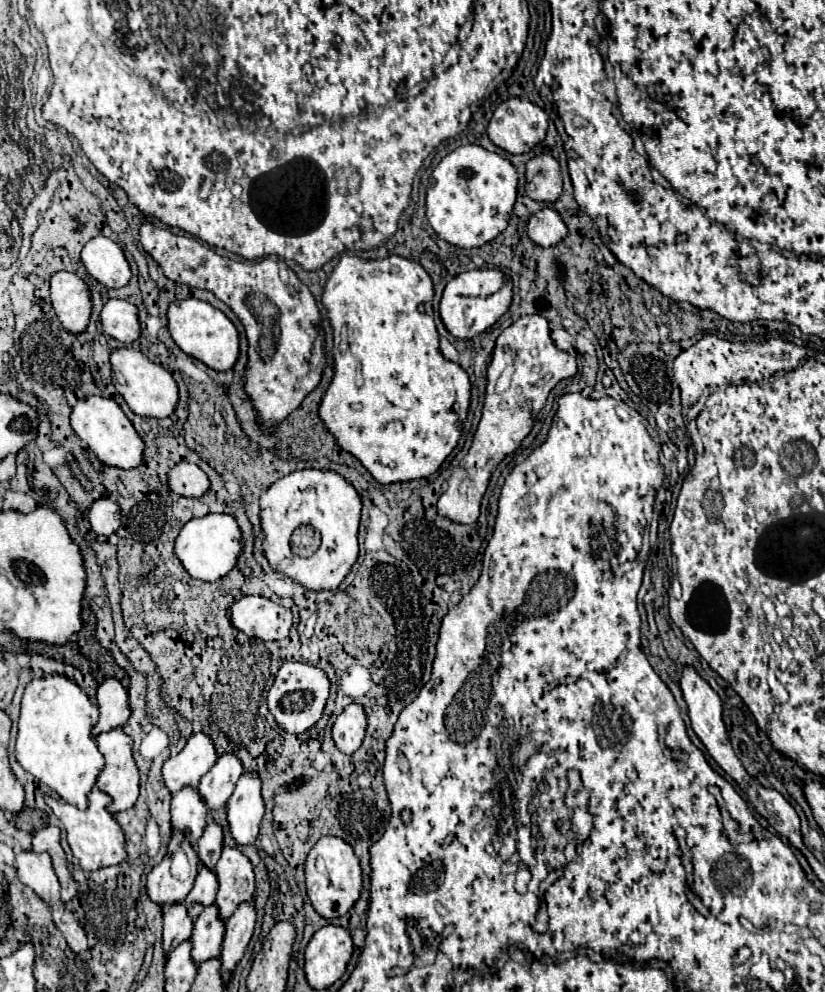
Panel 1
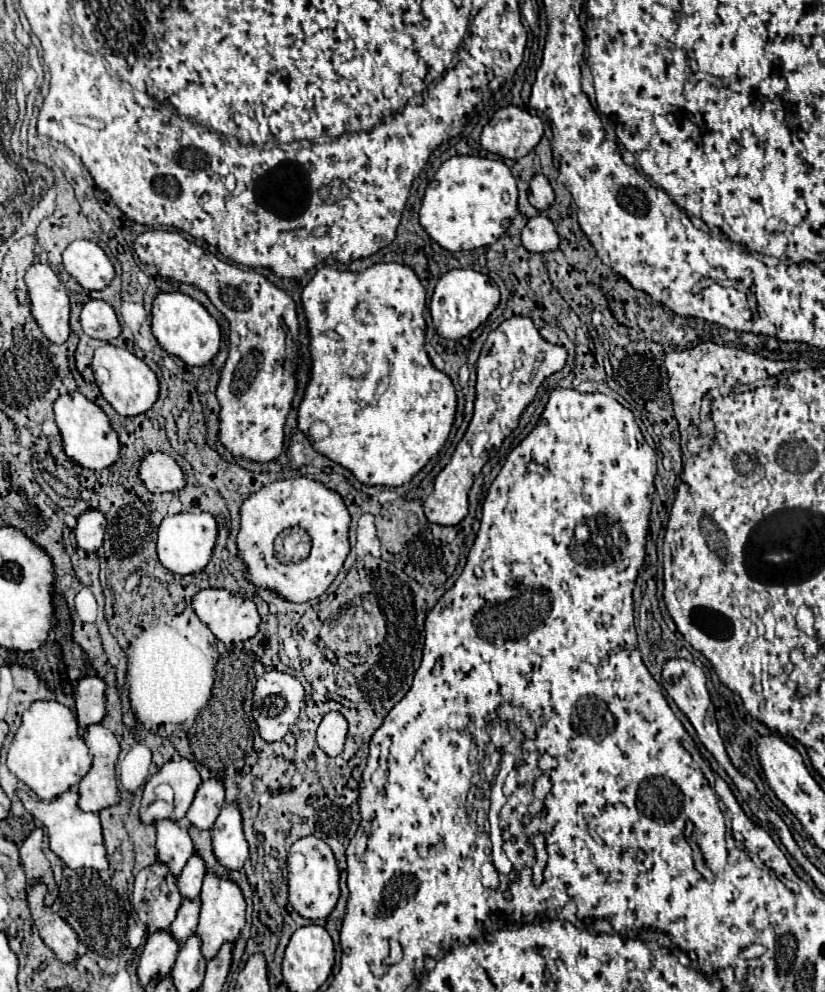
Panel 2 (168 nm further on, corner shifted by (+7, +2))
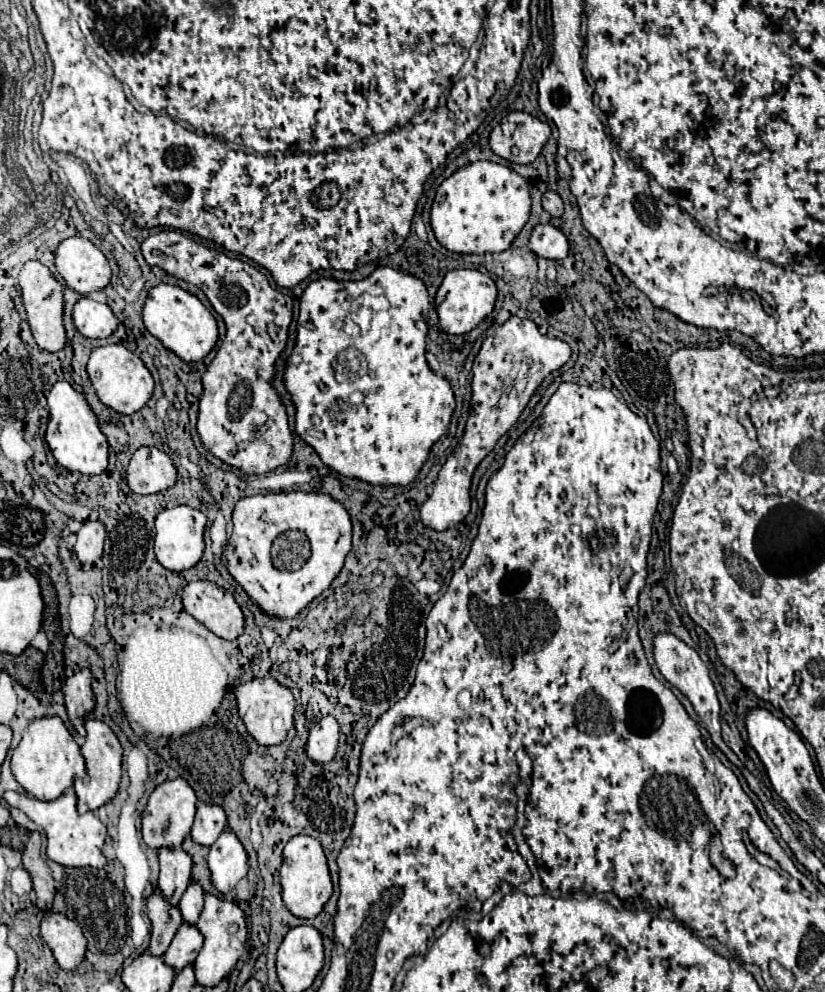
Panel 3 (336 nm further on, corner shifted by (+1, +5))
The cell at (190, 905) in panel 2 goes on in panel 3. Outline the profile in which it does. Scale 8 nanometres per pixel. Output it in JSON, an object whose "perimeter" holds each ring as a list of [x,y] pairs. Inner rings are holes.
{"perimeter":[[[181,926],[171,946],[163,954],[163,960],[169,968],[173,968],[175,974],[179,974],[185,966],[195,962],[201,946],[203,946],[203,934],[199,934],[195,926]]]}

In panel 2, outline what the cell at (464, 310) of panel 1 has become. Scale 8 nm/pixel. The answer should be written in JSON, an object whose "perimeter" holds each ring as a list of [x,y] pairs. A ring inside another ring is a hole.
{"perimeter":[[[451,269],[437,281],[435,293],[429,303],[429,311],[433,317],[433,325],[441,337],[461,339],[475,331],[481,323],[485,323],[497,305],[499,287],[489,279],[489,275],[483,275],[475,269]]]}

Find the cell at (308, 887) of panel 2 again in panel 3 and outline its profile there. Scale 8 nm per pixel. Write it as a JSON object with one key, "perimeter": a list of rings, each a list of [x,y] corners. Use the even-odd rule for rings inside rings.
{"perimeter":[[[293,836],[283,848],[283,864],[279,868],[281,876],[281,896],[287,910],[297,918],[315,918],[325,902],[333,894],[331,876],[327,870],[327,858],[321,844],[311,836]]]}

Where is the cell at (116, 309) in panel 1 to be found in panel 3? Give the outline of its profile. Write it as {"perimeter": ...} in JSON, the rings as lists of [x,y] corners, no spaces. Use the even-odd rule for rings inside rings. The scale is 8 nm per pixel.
{"perimeter":[[[81,298],[73,306],[73,326],[85,338],[107,338],[117,328],[117,318],[107,304]]]}

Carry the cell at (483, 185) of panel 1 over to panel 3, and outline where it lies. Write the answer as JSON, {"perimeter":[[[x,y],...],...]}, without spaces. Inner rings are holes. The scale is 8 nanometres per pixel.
{"perimeter":[[[473,162],[449,176],[435,194],[431,228],[441,246],[457,254],[503,252],[527,224],[531,196],[527,182],[507,166],[495,162]]]}

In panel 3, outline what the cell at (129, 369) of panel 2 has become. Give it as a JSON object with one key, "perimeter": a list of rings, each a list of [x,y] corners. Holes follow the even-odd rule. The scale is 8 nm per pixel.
{"perimeter":[[[117,344],[93,348],[89,362],[87,362],[87,374],[95,388],[97,398],[119,414],[133,414],[141,410],[147,404],[147,400],[151,398],[153,386],[155,386],[153,376],[145,368],[141,358],[129,352],[125,346],[117,346]]]}

